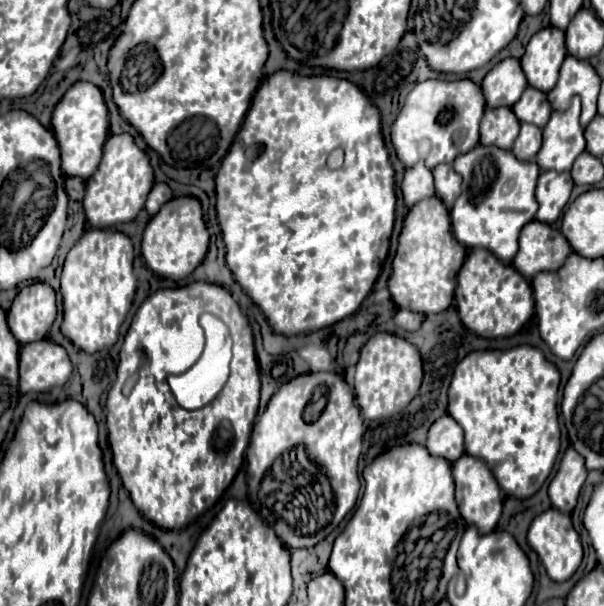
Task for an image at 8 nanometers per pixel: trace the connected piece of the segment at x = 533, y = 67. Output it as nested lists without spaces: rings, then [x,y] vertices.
[[[554,26],[540,30],[532,36],[522,56],[522,70],[528,78],[528,84],[540,92],[550,92],[560,74],[560,66],[566,58],[564,32]]]

